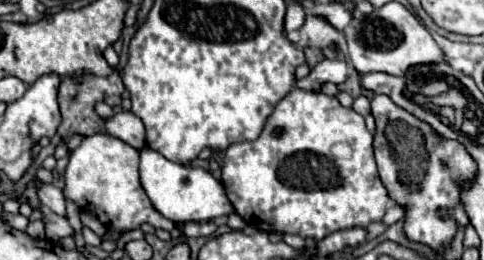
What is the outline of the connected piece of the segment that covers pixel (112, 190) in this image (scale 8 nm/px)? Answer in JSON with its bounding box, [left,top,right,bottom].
[63,134,175,232]

